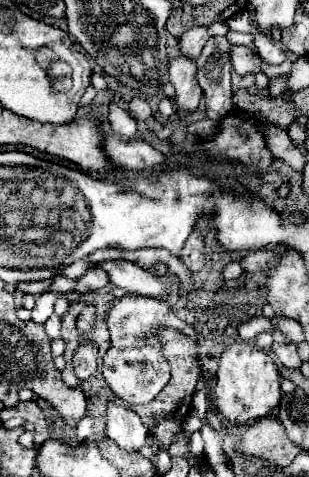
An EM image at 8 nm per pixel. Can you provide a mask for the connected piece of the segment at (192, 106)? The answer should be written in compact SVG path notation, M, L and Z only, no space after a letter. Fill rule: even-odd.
M174 58L168 68L169 82L174 86L174 102L180 110L196 110L202 100L202 88L196 80L196 66L188 58Z

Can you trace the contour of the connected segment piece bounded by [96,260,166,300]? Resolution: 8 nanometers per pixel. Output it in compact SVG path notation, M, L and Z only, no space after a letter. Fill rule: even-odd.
M106 260L96 266L108 274L108 280L114 286L124 288L126 292L166 300L166 286L150 270L144 270L144 268L140 268L132 262L126 262L126 260Z

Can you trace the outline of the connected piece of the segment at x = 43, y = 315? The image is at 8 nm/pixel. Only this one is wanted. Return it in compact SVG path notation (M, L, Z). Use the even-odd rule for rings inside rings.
M48 292L48 294L42 294L42 298L36 302L34 310L32 310L32 322L36 324L44 324L50 316L52 316L52 306L54 306L54 300L56 300L56 294L54 292Z

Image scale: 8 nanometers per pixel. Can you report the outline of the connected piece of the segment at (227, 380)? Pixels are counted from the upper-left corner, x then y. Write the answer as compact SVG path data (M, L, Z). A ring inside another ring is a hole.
M234 342L220 358L218 382L214 388L216 410L230 426L248 426L258 418L274 416L274 410L280 404L280 374L272 356L264 350L258 350L250 342Z

